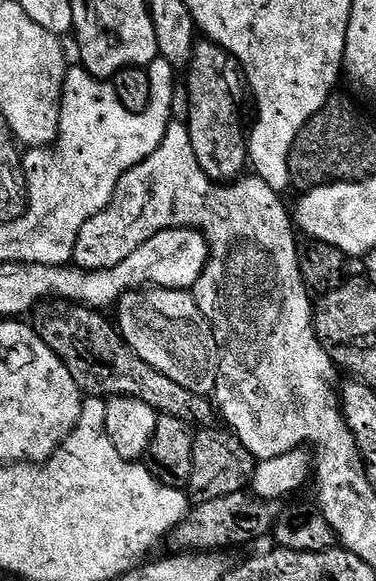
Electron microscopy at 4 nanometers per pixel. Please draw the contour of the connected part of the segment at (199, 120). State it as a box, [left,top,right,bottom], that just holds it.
[187,38,246,181]

